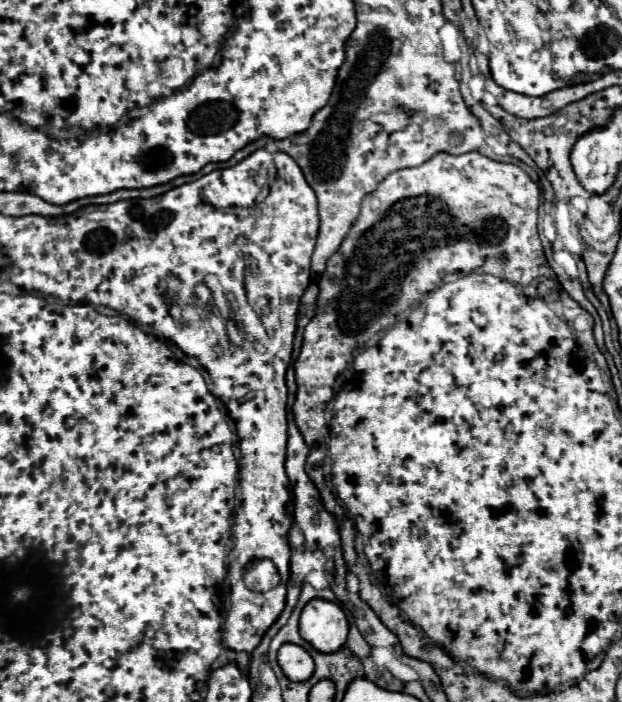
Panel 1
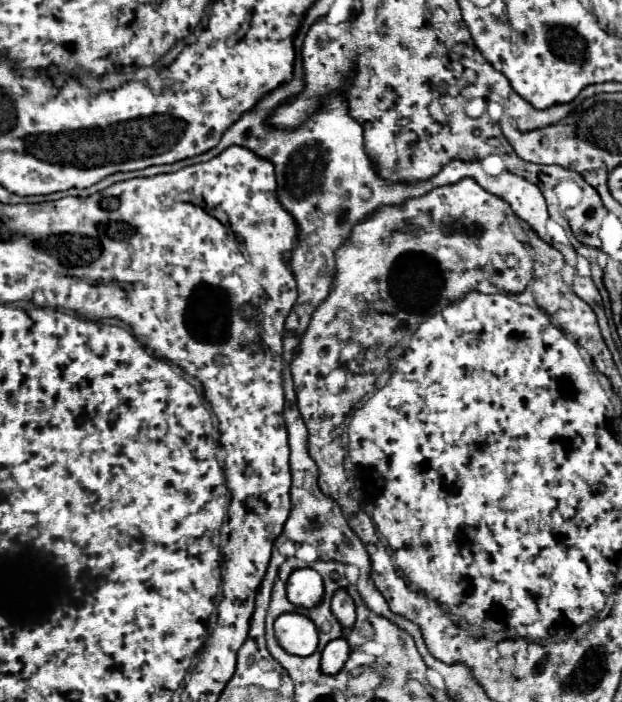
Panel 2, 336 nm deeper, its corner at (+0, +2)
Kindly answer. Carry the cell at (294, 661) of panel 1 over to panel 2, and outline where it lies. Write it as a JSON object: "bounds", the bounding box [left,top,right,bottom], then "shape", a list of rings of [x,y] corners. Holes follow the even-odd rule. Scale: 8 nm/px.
{"bounds":[274,613,318,657],"shape":[[[284,613],[274,621],[274,635],[282,649],[292,655],[306,657],[318,647],[318,629],[310,617],[302,613]]]}

